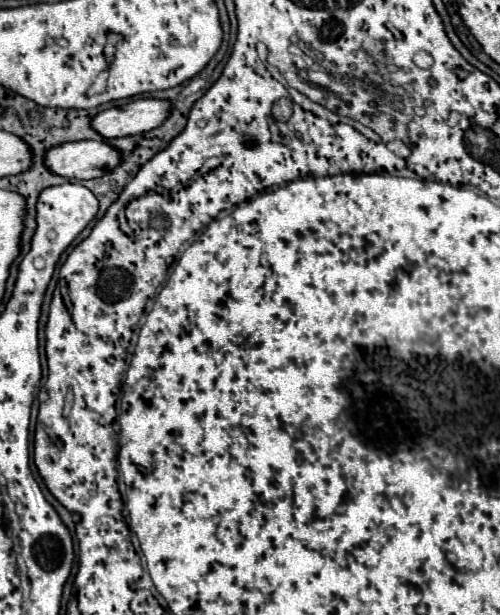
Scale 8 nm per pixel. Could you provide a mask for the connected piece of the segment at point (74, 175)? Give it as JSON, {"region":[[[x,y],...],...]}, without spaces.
{"region":[[[104,141],[62,143],[48,149],[44,155],[44,165],[50,173],[78,181],[102,177],[118,163],[118,151]]]}

